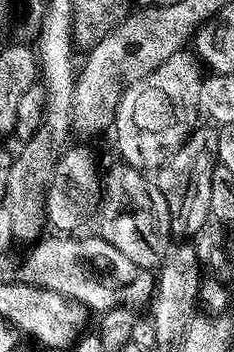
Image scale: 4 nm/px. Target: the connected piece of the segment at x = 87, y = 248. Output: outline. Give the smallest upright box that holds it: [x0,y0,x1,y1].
[19,236,156,312]

